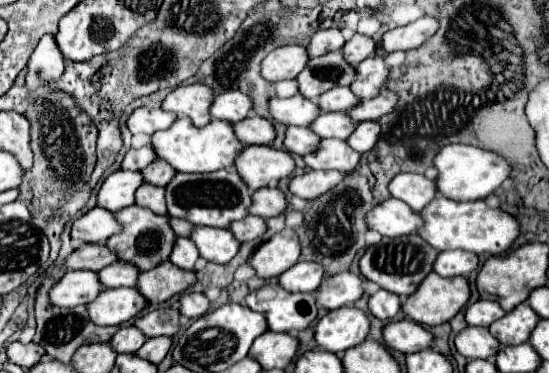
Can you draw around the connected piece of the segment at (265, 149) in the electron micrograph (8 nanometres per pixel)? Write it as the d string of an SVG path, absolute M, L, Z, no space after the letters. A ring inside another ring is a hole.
M243 146L235 158L235 170L243 176L249 190L259 190L289 176L295 162L289 152L275 150L271 146Z

